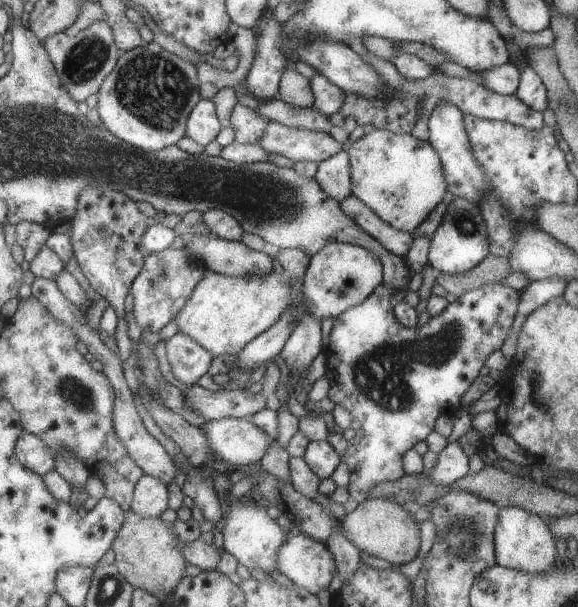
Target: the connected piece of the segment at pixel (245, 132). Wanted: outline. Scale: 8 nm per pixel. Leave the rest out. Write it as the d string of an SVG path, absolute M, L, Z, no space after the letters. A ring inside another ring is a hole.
M237 103L232 112L236 140L243 144L259 143L266 135L270 122L271 120L264 117L259 110L252 110L241 103Z

